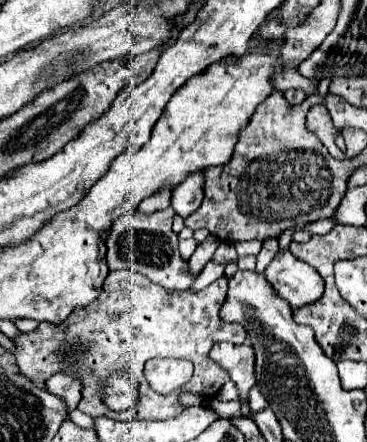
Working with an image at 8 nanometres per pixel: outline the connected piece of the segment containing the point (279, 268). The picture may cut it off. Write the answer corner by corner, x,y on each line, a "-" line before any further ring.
277,251
265,269
265,279
275,293
293,307
317,301
325,287
325,283
321,283
321,275
317,275
313,267
299,261
289,251

